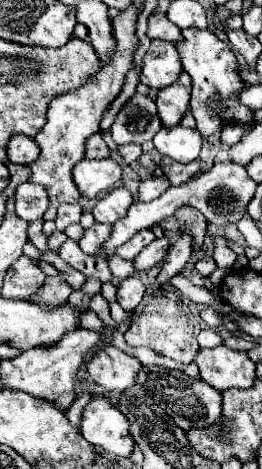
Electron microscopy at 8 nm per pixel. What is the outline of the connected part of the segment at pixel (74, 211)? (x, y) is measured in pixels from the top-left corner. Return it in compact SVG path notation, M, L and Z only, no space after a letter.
M62 203L58 207L58 215L56 215L56 227L60 231L64 231L68 225L72 223L78 223L80 221L80 215L82 215L82 207L78 203Z

